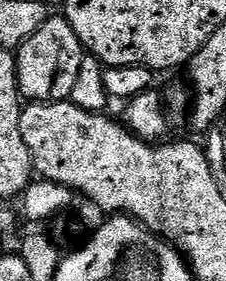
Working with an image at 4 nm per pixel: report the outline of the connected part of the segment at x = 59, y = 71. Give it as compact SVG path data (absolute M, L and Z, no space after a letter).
M66 18L47 19L16 51L21 98L32 103L60 103L69 100L72 85L76 85L76 76L80 73L83 54L80 37L76 37L76 29L72 29Z

